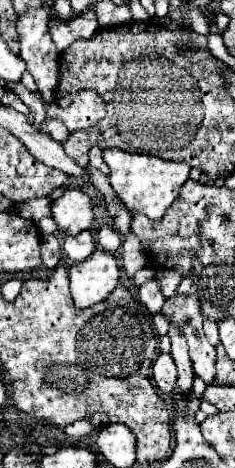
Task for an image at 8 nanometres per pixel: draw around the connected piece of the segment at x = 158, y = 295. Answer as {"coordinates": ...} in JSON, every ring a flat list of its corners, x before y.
{"coordinates":[[156,280,146,282,144,286,138,288,138,300,150,310,150,314,158,314,162,304,164,304,164,294,160,292,160,286]]}

